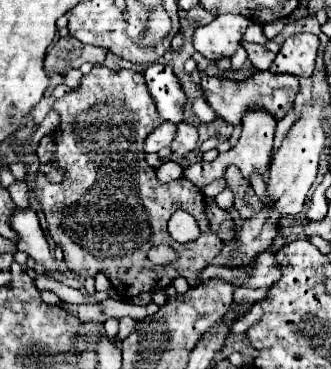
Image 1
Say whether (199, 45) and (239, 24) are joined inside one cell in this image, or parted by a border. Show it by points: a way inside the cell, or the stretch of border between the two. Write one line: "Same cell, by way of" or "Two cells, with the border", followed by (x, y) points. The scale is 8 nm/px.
Same cell, by way of (203, 41)

